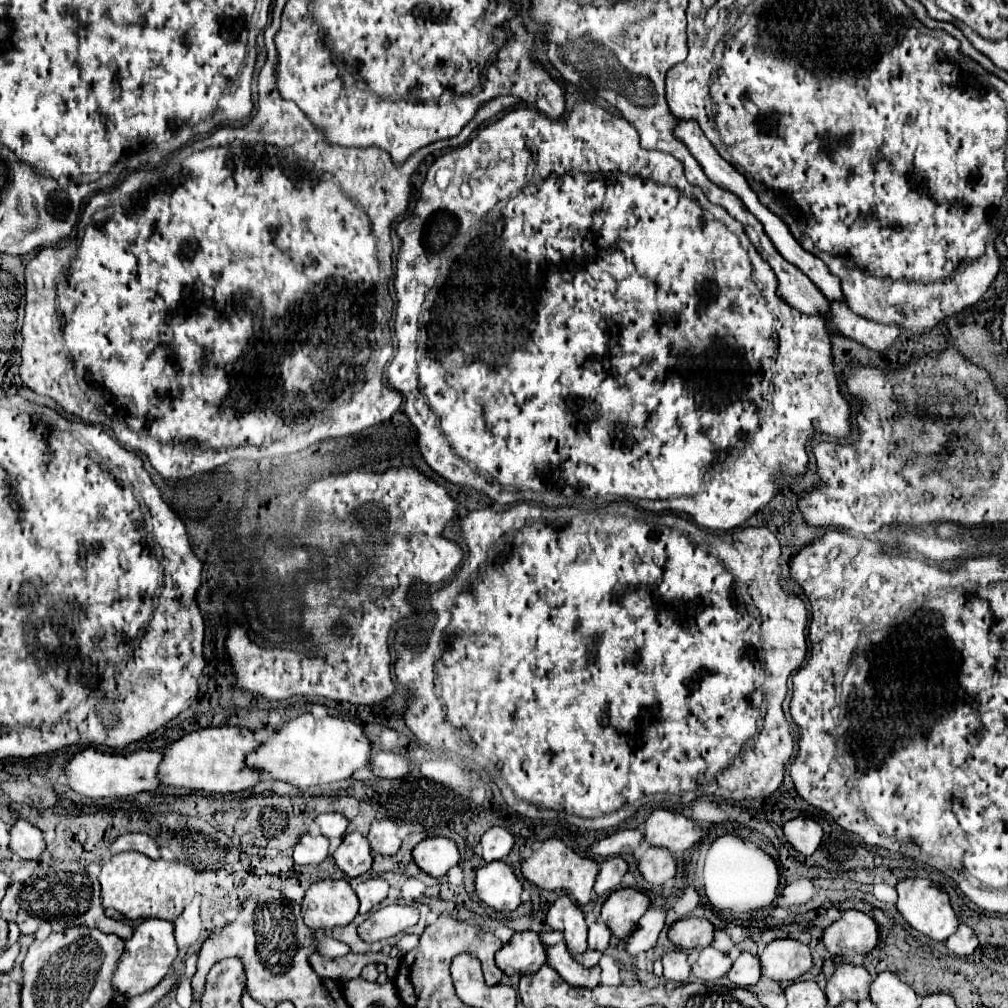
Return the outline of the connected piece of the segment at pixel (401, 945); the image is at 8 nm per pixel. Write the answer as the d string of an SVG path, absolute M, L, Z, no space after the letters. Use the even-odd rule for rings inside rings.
M404 935L404 937L396 943L396 949L404 955L404 953L412 951L414 945L418 945L418 935Z

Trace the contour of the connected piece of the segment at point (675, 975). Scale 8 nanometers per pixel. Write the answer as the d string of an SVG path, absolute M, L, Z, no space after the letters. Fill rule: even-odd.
M670 951L662 957L664 963L664 979L668 981L676 981L682 983L690 977L690 965L686 961L686 953L684 951Z

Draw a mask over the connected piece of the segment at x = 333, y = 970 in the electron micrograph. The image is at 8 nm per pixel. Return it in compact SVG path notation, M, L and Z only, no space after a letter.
M318 953L310 955L312 969L316 969L316 973L320 977L328 977L328 979L336 979L336 981L350 981L350 979L358 977L362 967L368 963L374 963L374 961L384 963L388 967L390 977L394 977L398 973L398 961L384 955L384 953L366 953L366 955L348 953L338 959L324 959Z

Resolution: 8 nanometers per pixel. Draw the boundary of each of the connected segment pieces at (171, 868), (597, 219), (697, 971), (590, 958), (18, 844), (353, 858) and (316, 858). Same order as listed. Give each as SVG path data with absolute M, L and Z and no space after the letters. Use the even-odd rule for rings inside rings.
M120 853L112 855L112 859L100 871L102 885L102 905L114 907L126 919L146 919L160 917L166 921L176 921L178 915L186 909L186 905L196 897L196 869L180 863L180 861L154 861L140 853Z
M578 99L562 123L542 116L536 109L520 107L480 129L474 139L458 149L440 155L420 187L420 199L412 217L402 219L396 227L400 237L394 277L398 299L394 333L398 351L388 365L387 380L390 387L406 397L404 413L416 427L416 443L424 461L434 473L454 485L484 491L500 505L532 501L556 507L597 500L610 503L627 499L634 504L642 501L640 507L648 505L644 509L652 512L677 511L692 517L709 531L729 531L748 521L783 490L788 479L780 483L776 479L778 471L782 471L782 475L806 473L806 443L812 437L830 435L830 439L846 439L850 435L850 403L840 393L824 319L798 313L784 303L776 295L776 277L770 265L766 265L760 255L750 261L750 251L746 251L740 245L740 237L730 231L742 229L742 225L722 207L712 205L702 189L688 183L678 159L662 151L646 151L638 141L638 131L624 117L608 113L594 101ZM460 227L466 227L466 241L458 241L454 249L448 249Z
M704 947L698 955L698 959L692 965L692 975L700 981L714 981L728 973L732 967L732 959L714 947Z
M592 949L580 953L578 957L574 955L574 959L576 959L580 965L584 965L584 967L594 967L594 965L598 965L600 957L602 957L602 953L600 953L600 951L592 951Z
M18 819L16 825L10 831L12 841L10 849L20 857L20 859L40 859L40 855L46 849L46 843L42 839L42 831L28 823L26 819Z
M348 833L338 849L332 853L336 865L348 875L348 877L358 877L370 871L372 867L372 851L370 843L364 835L360 833Z
M306 833L294 847L294 861L298 865L316 865L328 857L328 839L318 833Z

